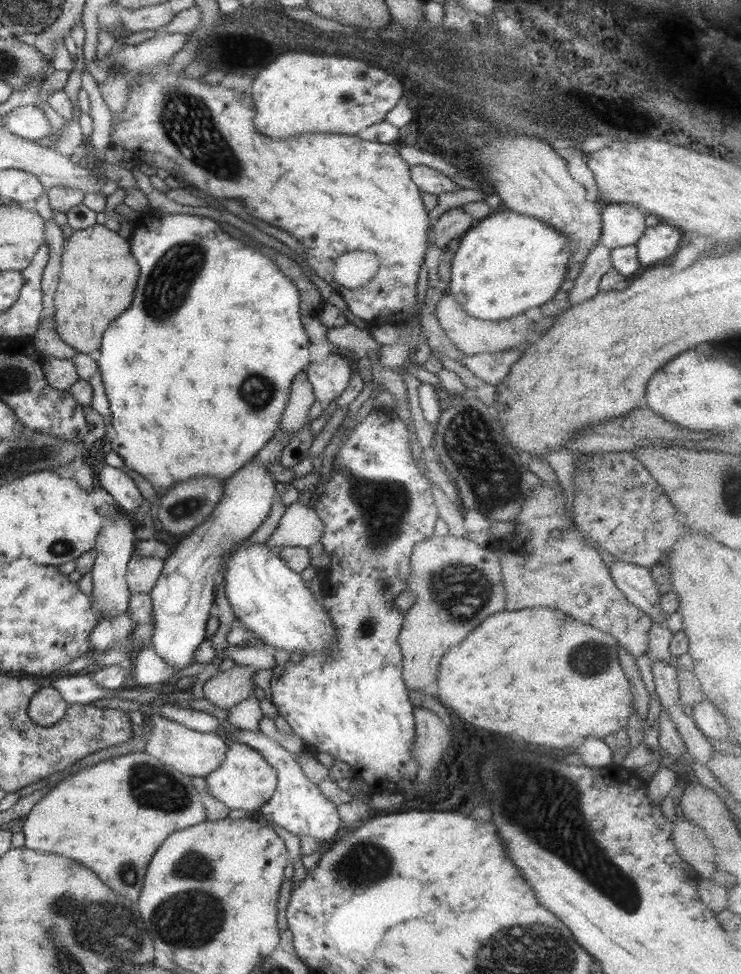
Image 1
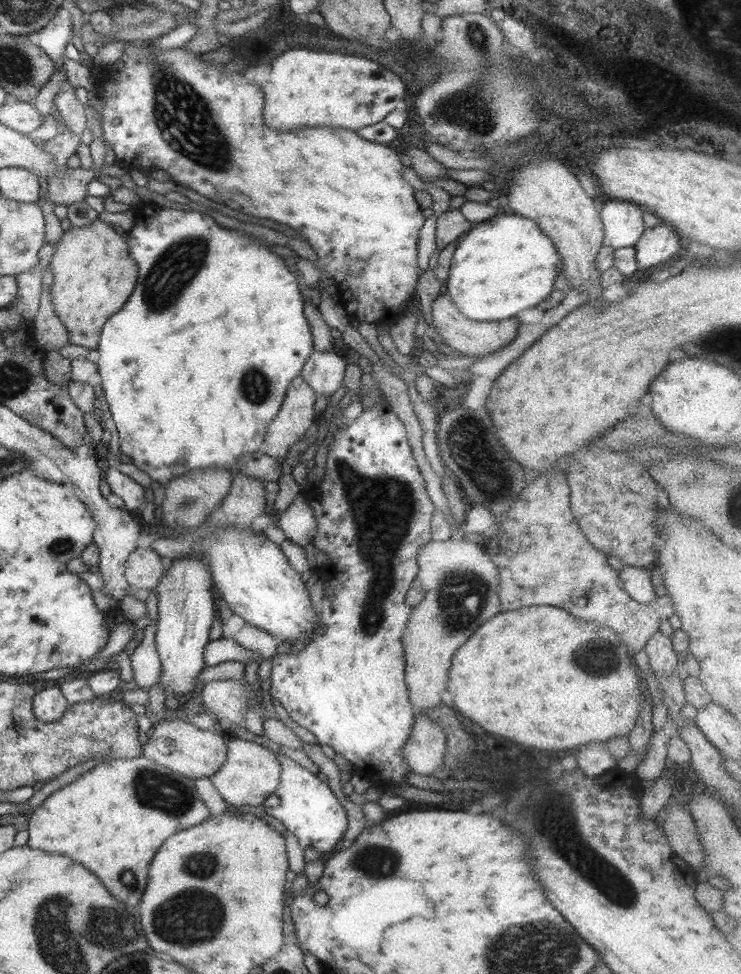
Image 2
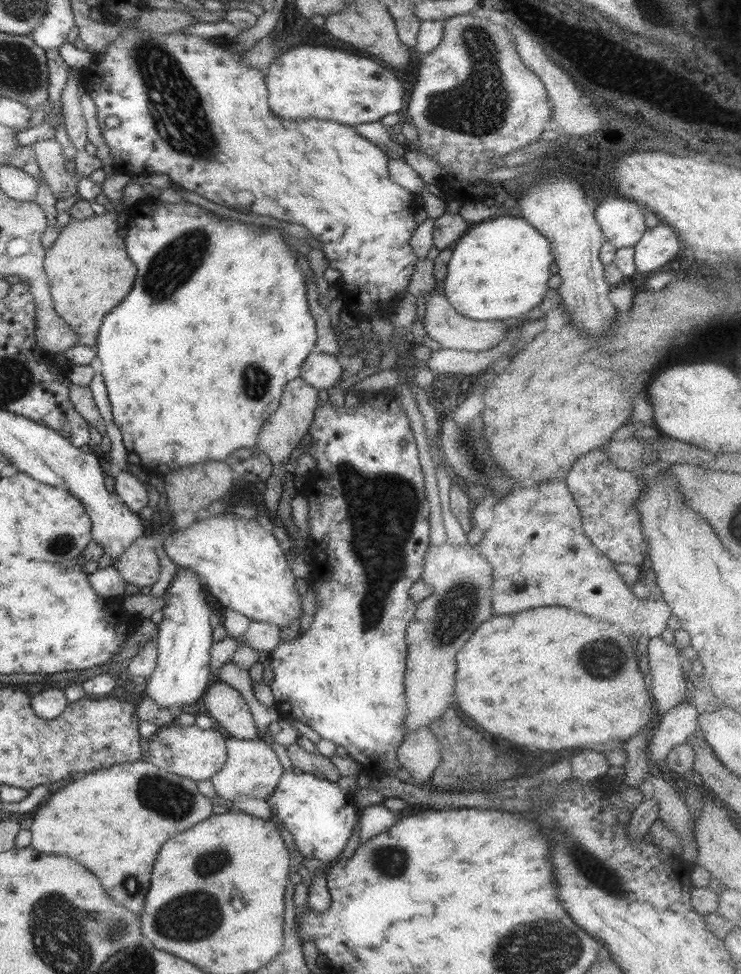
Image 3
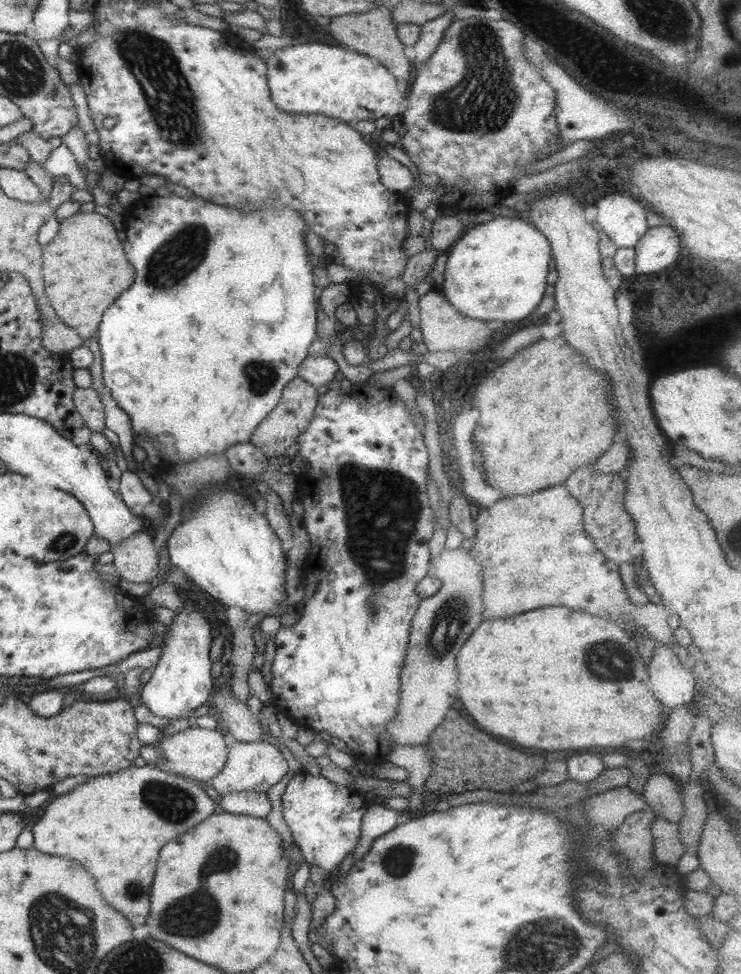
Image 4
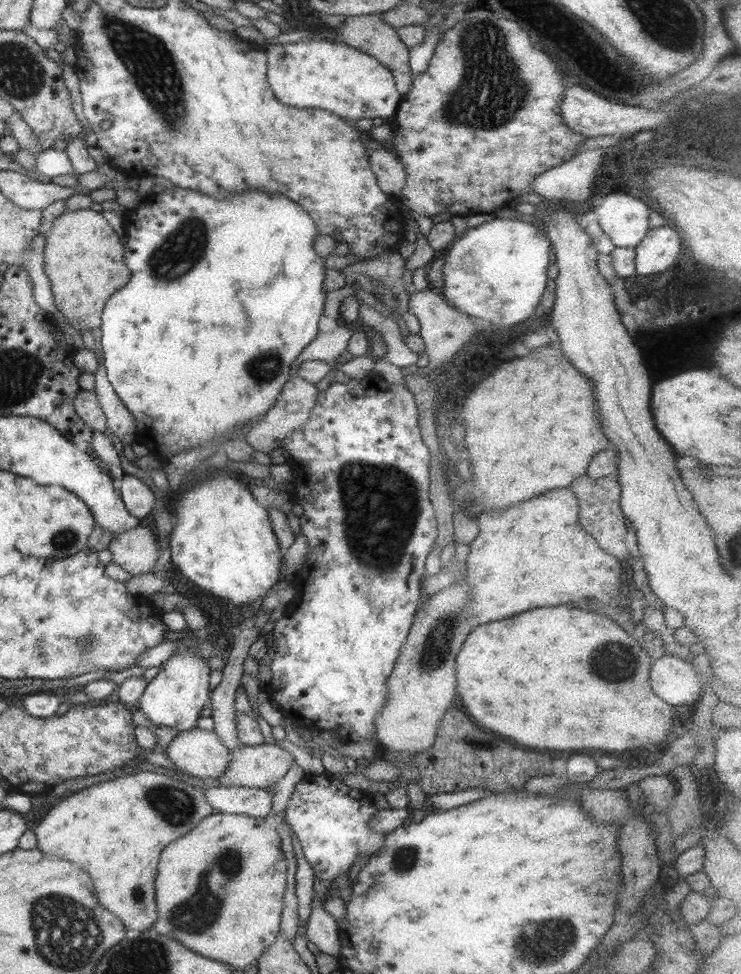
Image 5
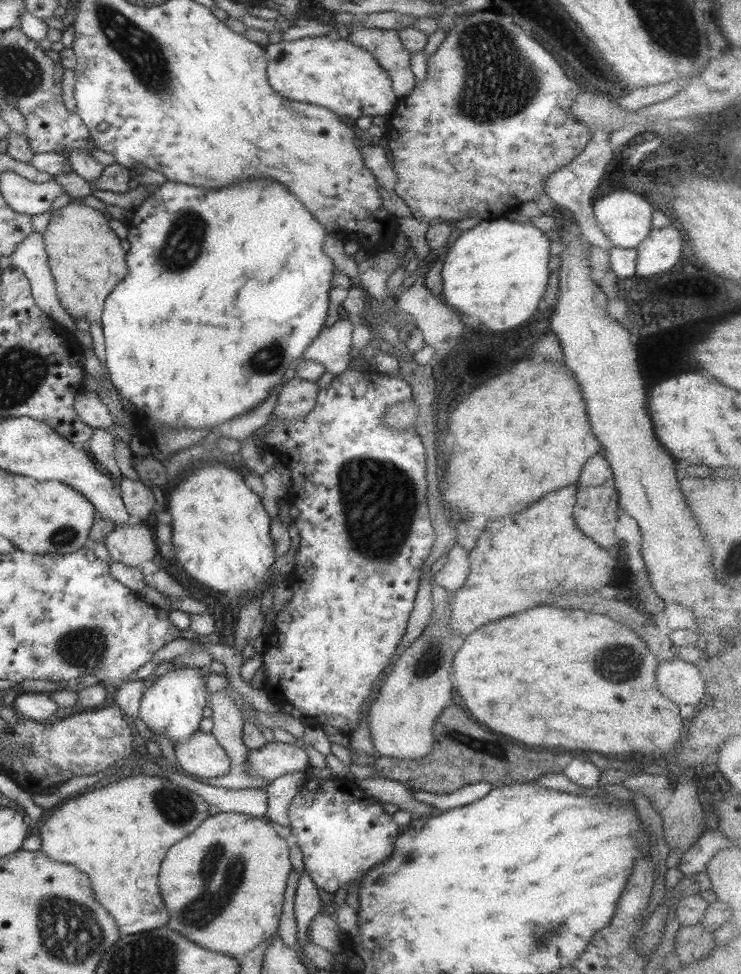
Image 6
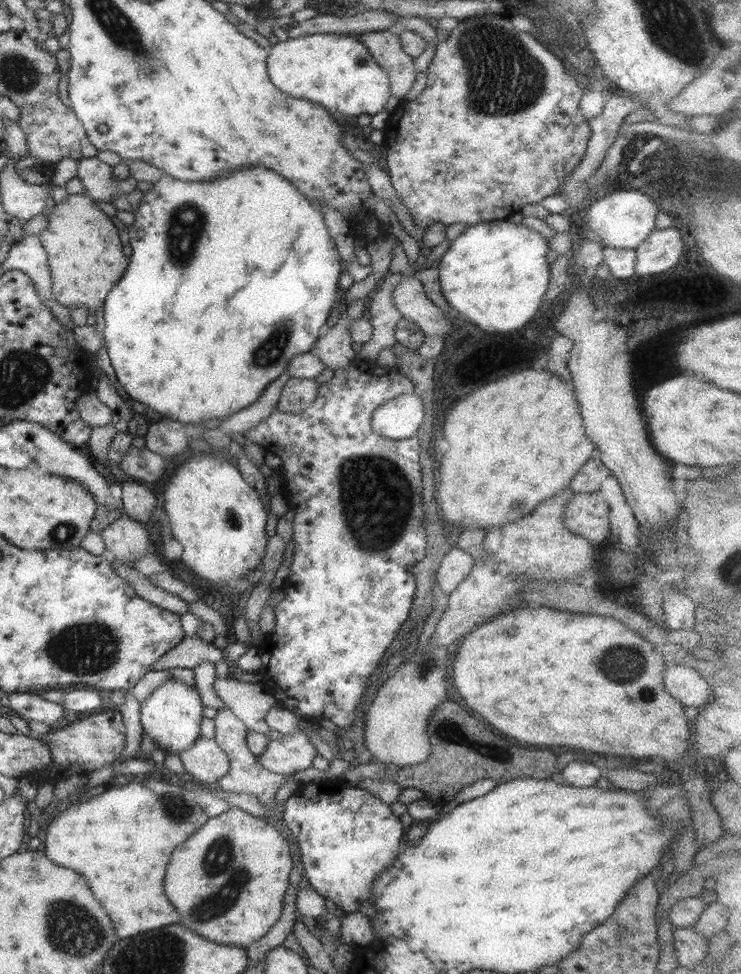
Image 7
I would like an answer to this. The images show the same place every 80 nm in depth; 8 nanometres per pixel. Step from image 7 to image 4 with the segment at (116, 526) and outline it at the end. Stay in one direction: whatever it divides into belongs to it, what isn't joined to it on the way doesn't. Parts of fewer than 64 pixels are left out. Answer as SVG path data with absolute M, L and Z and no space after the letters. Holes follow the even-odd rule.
M136 532L110 547L112 563L123 580L143 584L158 576L159 562L153 539L144 532Z

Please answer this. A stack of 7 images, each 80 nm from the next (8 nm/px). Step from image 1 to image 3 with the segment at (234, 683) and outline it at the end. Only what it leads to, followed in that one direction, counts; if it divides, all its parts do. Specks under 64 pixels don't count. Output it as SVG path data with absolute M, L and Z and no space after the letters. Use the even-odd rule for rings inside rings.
M212 682L203 694L203 706L231 737L258 740L257 728L240 693L224 683Z

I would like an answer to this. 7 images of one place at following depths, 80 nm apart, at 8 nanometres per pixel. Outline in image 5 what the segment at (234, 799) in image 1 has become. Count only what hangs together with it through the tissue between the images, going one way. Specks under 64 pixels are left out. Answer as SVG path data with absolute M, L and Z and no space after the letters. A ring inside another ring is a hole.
M277 744L239 745L230 752L225 770L216 778L220 782L217 786L268 790L293 763L293 757Z

